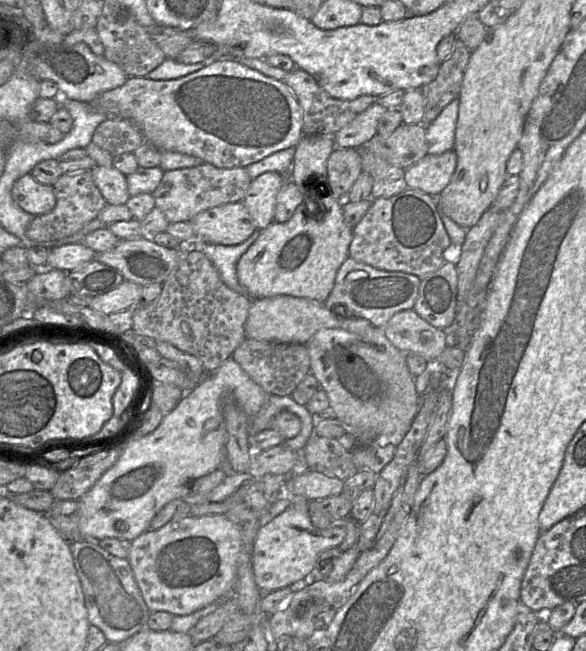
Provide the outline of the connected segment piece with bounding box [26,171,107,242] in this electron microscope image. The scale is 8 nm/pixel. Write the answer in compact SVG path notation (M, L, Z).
M91 171L62 174L53 184L56 205L47 214L36 216L26 229L27 237L34 242L48 242L73 235L84 225L98 217L107 204L96 187Z

